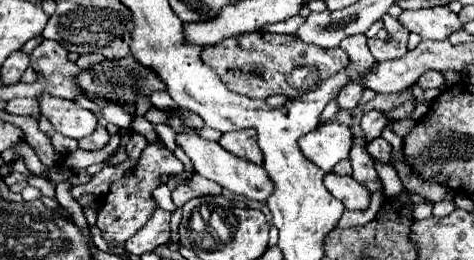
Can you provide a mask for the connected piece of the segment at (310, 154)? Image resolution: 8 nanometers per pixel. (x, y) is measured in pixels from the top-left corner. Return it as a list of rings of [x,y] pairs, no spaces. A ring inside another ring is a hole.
[[[330,122],[298,140],[302,154],[324,172],[330,172],[340,160],[348,158],[352,148],[352,130],[346,124]]]

